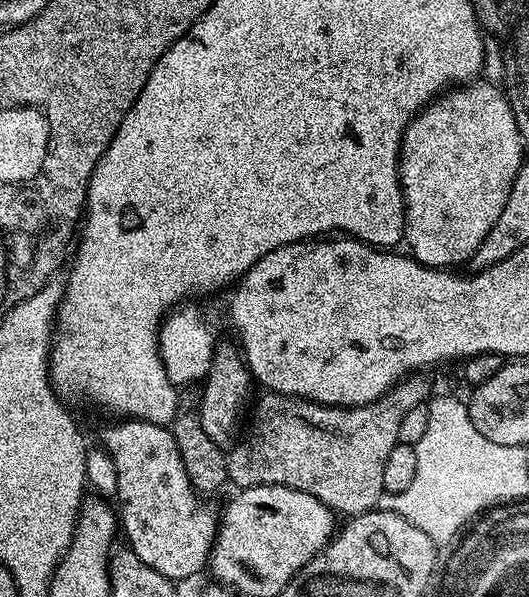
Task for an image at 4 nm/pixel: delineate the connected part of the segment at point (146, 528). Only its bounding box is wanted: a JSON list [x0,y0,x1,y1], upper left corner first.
[101,418,220,581]

